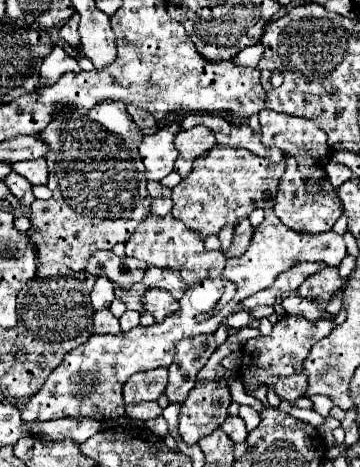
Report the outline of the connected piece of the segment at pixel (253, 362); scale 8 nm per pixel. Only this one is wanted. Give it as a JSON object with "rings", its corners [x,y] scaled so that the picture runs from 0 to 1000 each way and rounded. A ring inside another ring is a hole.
{"rings":[[[789,677],[761,694],[756,715],[689,728],[672,741],[672,788],[667,788],[667,814],[678,818],[678,831],[700,839],[733,822],[744,835],[761,835],[778,857],[817,861],[828,848],[844,844],[839,835],[850,835],[850,814],[839,792],[844,767],[856,762],[867,737],[911,719],[922,702],[928,702],[922,685],[894,681],[872,694],[844,685],[839,677]]]}

